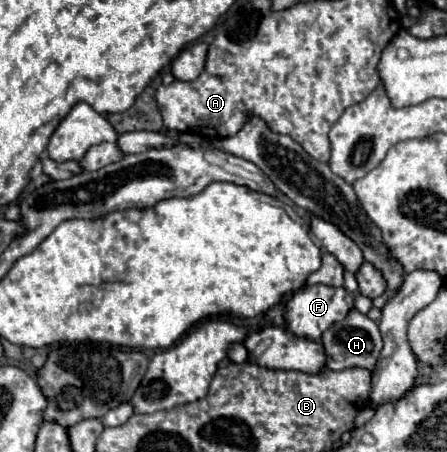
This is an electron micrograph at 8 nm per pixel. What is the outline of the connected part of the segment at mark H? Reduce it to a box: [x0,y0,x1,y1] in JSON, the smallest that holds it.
[321,311,383,371]

